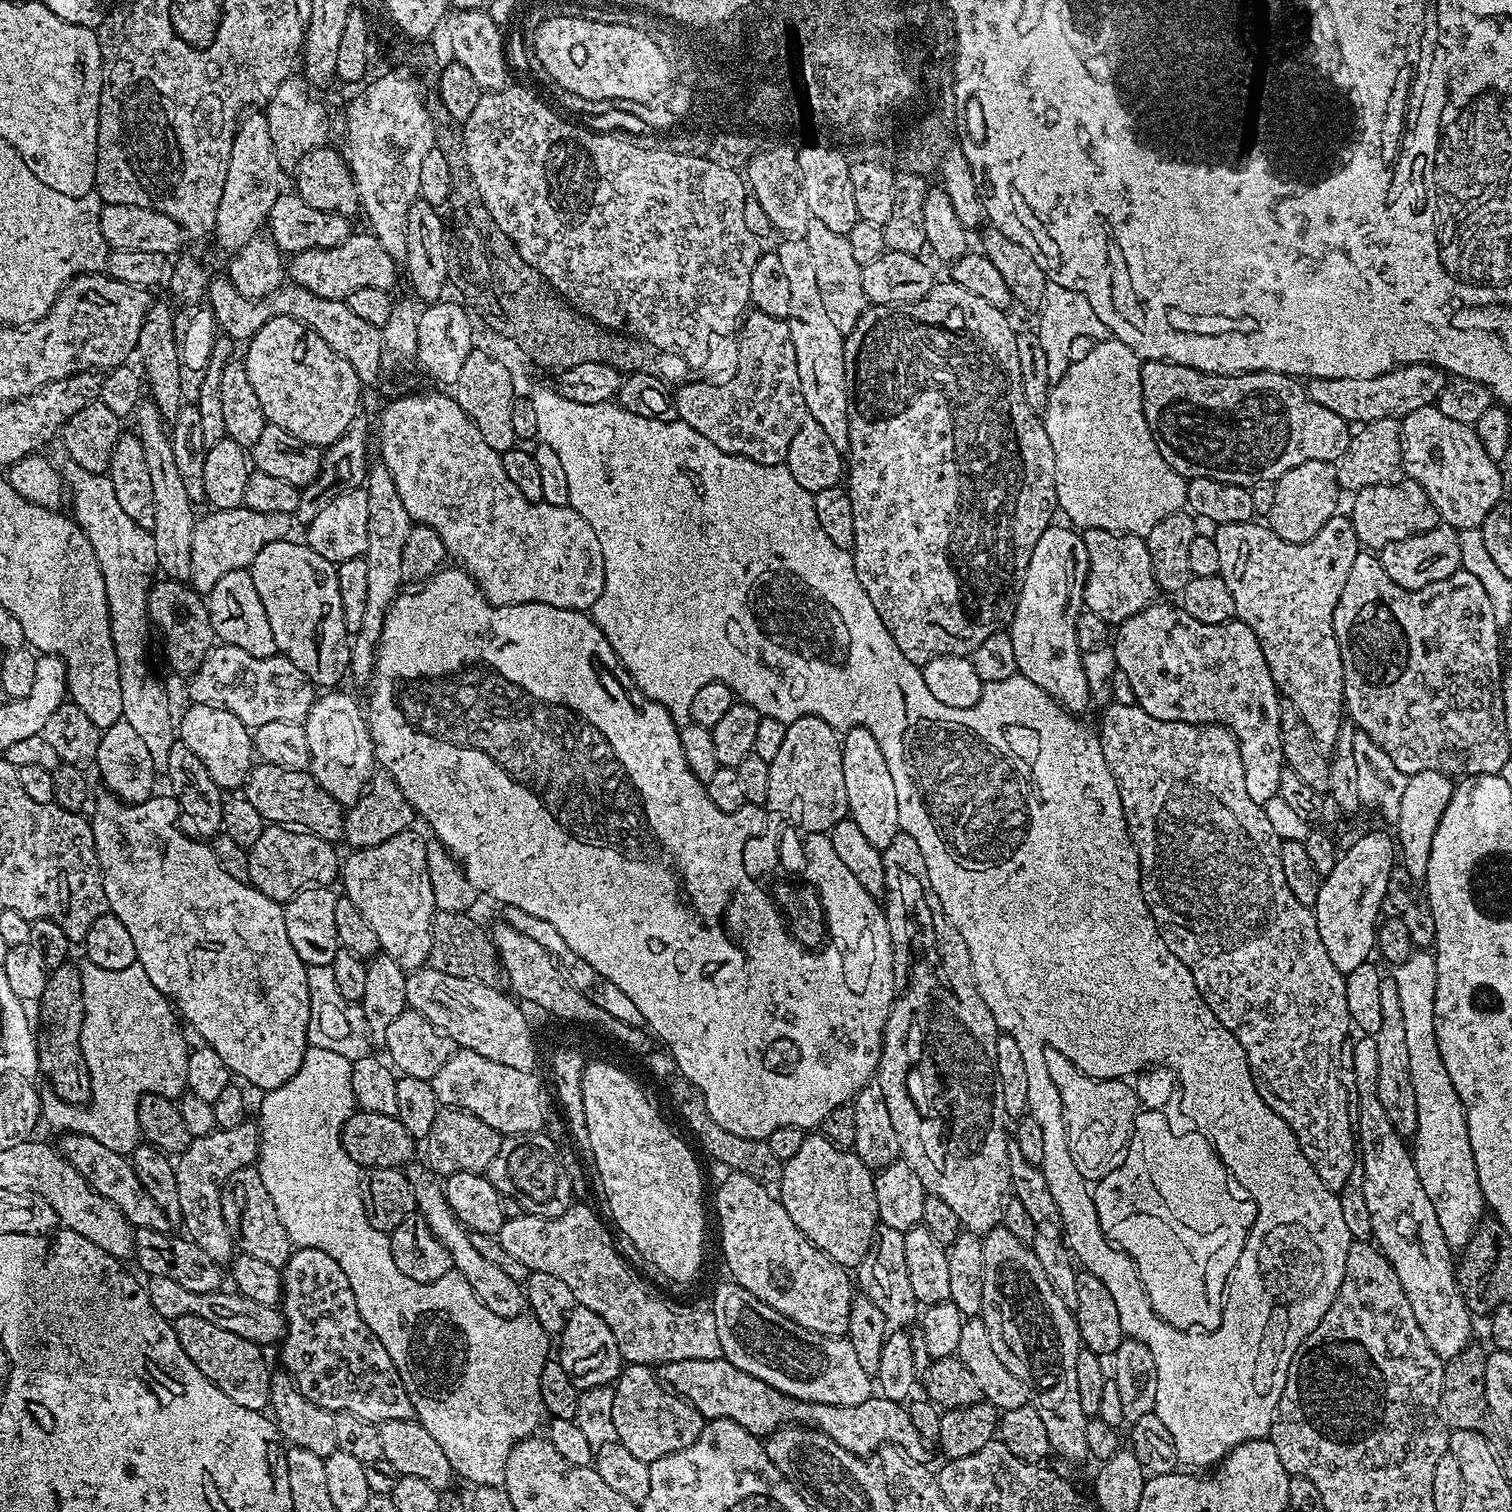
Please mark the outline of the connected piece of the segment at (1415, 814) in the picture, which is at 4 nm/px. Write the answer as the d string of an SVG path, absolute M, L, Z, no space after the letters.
M1426 770L1408 777L1408 785L1402 794L1402 806L1398 810L1398 818L1394 821L1394 840L1398 845L1398 856L1402 859L1402 867L1420 882L1429 875L1430 846L1434 842L1434 834L1438 830L1438 822L1452 800L1454 784L1443 772Z

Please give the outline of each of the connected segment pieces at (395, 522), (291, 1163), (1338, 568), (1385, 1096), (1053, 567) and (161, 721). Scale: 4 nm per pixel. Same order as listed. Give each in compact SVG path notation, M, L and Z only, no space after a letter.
M376 462L369 467L366 487L370 502L368 548L363 554L364 560L368 563L366 610L362 617L361 630L351 641L352 663L350 665L351 679L354 678L364 685L372 679L372 668L376 664L376 645L379 644L382 634L384 613L402 592L404 584L402 550L414 525L410 514L406 514L406 506L402 506L402 498L398 495L398 488L394 486L394 478L390 474L387 463Z
M312 1046L305 1052L302 1064L298 1066L298 1070L293 1076L282 1086L269 1088L261 1095L264 1097L260 1100L260 1120L258 1119L258 1167L262 1174L262 1186L266 1186L266 1190L270 1190L270 1198L274 1198L278 1218L282 1218L282 1226L286 1226L286 1234L291 1238L293 1245L296 1248L326 1250L326 1254L330 1254L330 1258L334 1258L334 1262L338 1262L338 1266L342 1266L342 1274L346 1274L346 1279L350 1282L350 1290L354 1290L354 1302L358 1302L358 1314L362 1314L366 1326L370 1326L370 1330L374 1330L374 1334L380 1339L382 1346L386 1346L386 1354L390 1354L390 1358L402 1378L402 1386L416 1411L415 1419L426 1430L430 1430L434 1442L438 1442L438 1446L442 1446L446 1458L450 1458L453 1473L459 1479L461 1476L462 1479L469 1480L469 1485L472 1486L477 1484L503 1485L506 1458L509 1457L510 1450L520 1440L533 1435L539 1429L536 1427L540 1424L540 1416L545 1415L542 1394L538 1390L538 1378L542 1374L542 1366L550 1358L550 1352L548 1352L549 1333L542 1330L542 1326L537 1320L531 1318L507 1320L494 1314L494 1310L486 1310L486 1306L476 1297L474 1290L470 1290L470 1282L466 1282L466 1278L462 1278L462 1274L458 1271L453 1270L442 1274L442 1278L438 1278L433 1284L423 1284L406 1278L406 1274L402 1274L402 1270L398 1270L398 1266L394 1266L392 1241L389 1233L374 1230L374 1226L370 1226L370 1218L366 1218L366 1210L362 1206L362 1194L360 1193L362 1169L359 1164L353 1162L350 1154L346 1154L340 1141L342 1126L351 1118L352 1113L357 1111L354 1090L350 1086L351 1073L351 1060L342 1058L342 1054L334 1054L334 1050L322 1050Z
M1335 514L1309 541L1301 544L1284 541L1270 527L1256 523L1222 524L1215 529L1219 576L1226 586L1230 586L1230 594L1236 603L1236 616L1254 630L1281 697L1297 707L1306 726L1310 726L1314 742L1321 752L1328 754L1338 742L1340 725L1346 716L1344 671L1332 619L1342 586L1346 586L1346 574L1350 574L1350 566L1362 551L1362 545L1347 515Z
M1384 978L1380 981L1382 1001L1382 1027L1376 1035L1378 1042L1378 1102L1390 1118L1390 1126L1403 1138L1416 1135L1418 1122L1417 1106L1414 1102L1414 1088L1410 1086L1410 1058L1406 1047L1406 1025L1402 1022L1402 1002L1398 1002L1398 986L1395 979Z
M1050 526L1038 538L1030 566L1020 582L1016 613L1012 615L1010 635L1013 640L1016 671L1030 678L1034 686L1048 693L1057 704L1073 714L1082 714L1088 706L1088 679L1084 673L1082 647L1076 637L1076 620L1068 609L1068 595L1076 576L1076 560L1087 561L1084 537L1075 527Z
M63 451L51 453L50 459L62 473L67 491L72 492L74 519L90 538L98 566L102 570L102 582L106 588L110 634L114 642L114 654L118 658L118 674L122 686L122 718L137 731L138 738L146 745L150 758L158 770L162 770L162 746L166 740L162 732L174 727L172 708L164 688L148 676L148 575L157 567L154 538L149 529L138 526L118 503L114 486L107 475L91 472L68 459Z

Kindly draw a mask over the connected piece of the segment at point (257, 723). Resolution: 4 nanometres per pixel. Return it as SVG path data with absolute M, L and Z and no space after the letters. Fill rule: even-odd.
M223 642L213 646L198 661L196 670L188 680L187 699L193 704L213 704L230 710L230 714L234 714L234 718L242 721L249 730L255 730L266 722L303 722L318 695L317 685L284 656L254 658L254 654L246 654L246 650L238 650L238 646Z

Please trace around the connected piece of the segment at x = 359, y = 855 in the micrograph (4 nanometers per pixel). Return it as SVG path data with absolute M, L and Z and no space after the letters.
M380 845L369 847L376 852L376 860L368 860L366 846L347 853L348 861L342 864L343 895L354 902L358 914L370 922L374 934L378 934L383 955L394 958L394 962L405 970L425 967L430 954L430 923L425 917L432 917L438 910L432 901L430 874L426 868L416 868L416 864L412 864L412 872L408 872L404 864L388 868L388 860L380 860Z

